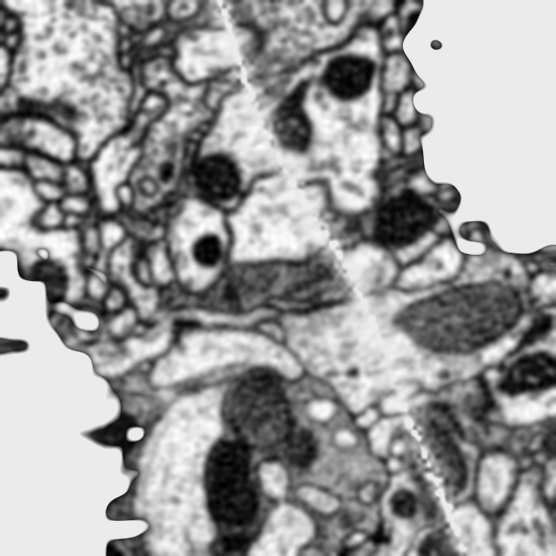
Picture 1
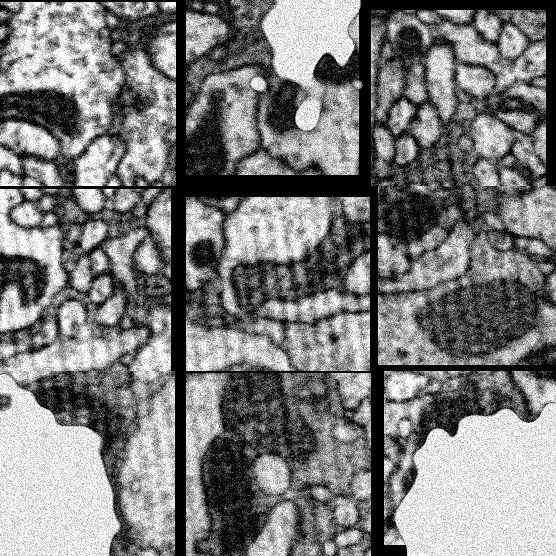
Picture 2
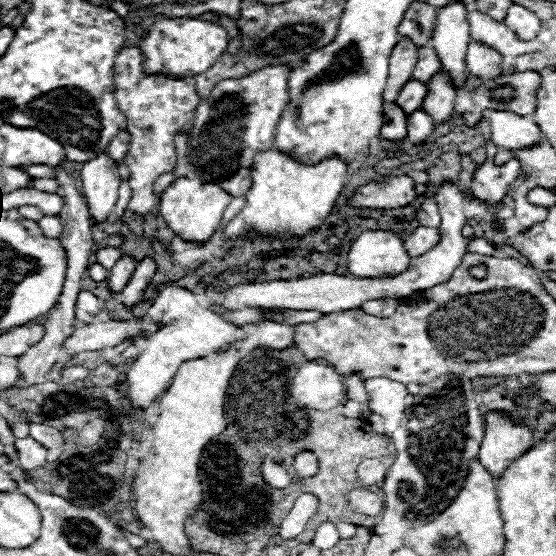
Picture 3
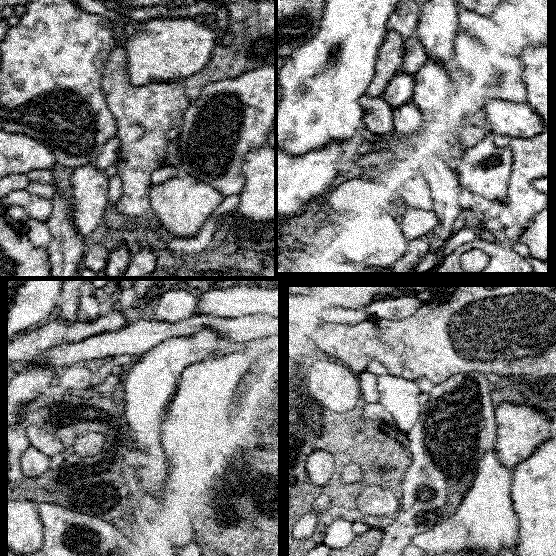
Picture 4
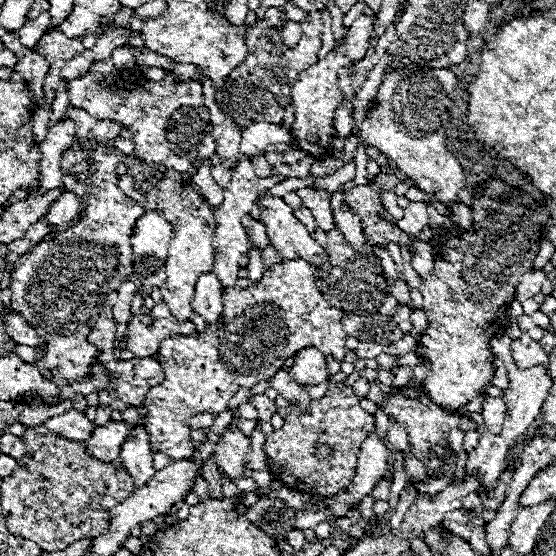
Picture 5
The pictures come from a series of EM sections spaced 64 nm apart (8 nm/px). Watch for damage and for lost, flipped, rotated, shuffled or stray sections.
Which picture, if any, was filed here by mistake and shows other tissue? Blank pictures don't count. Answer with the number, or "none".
5

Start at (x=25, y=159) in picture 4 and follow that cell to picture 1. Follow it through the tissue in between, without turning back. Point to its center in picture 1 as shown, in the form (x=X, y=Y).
(x=39, y=134)

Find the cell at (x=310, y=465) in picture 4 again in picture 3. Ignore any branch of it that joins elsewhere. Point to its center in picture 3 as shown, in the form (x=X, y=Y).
(x=306, y=464)

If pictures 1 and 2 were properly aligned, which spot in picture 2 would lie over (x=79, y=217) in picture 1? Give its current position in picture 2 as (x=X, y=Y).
(x=62, y=214)

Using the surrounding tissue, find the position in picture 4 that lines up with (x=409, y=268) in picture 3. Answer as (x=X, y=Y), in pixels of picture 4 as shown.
(x=403, y=255)

